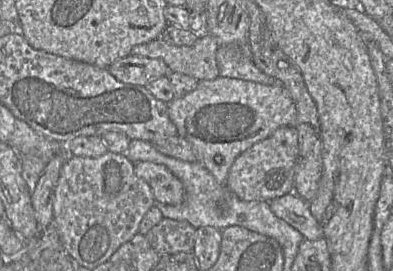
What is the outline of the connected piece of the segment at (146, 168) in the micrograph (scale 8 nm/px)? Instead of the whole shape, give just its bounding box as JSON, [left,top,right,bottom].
[134,161,184,206]

